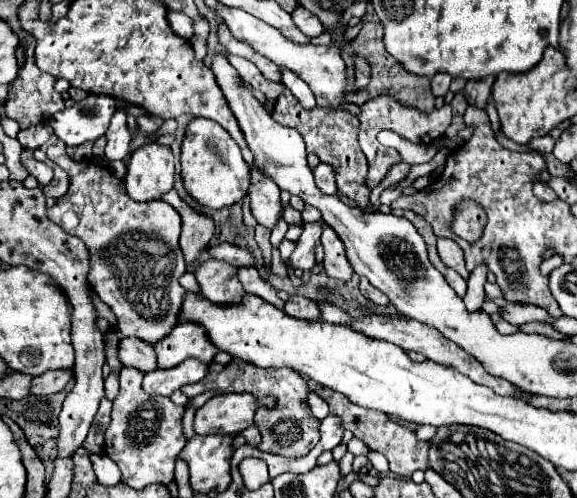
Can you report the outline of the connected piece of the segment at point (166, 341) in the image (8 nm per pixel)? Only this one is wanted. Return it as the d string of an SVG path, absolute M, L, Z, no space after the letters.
M176 325L170 335L152 345L156 351L158 369L170 369L186 361L188 357L208 363L214 359L218 349L206 341L206 333L198 325Z

